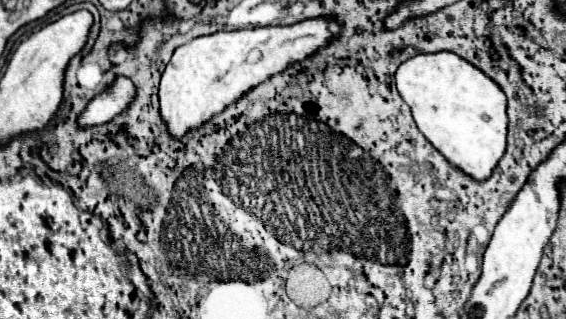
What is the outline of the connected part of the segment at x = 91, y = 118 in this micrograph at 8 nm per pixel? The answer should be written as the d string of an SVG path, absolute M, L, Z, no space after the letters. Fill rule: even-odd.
M118 77L108 91L100 93L98 97L94 97L88 103L88 107L80 115L78 123L82 127L102 125L102 123L110 121L114 115L122 113L132 97L134 97L134 83L130 79L126 79L126 77Z

